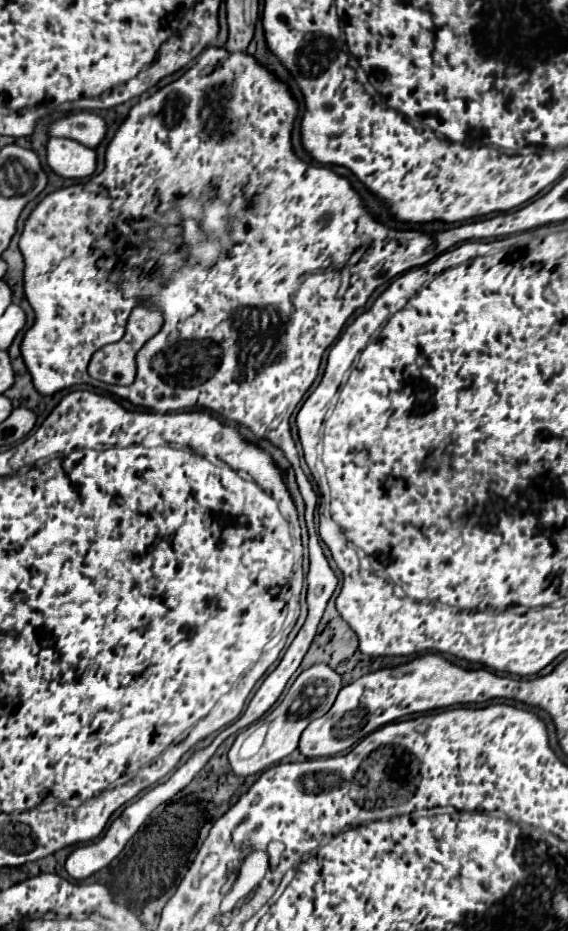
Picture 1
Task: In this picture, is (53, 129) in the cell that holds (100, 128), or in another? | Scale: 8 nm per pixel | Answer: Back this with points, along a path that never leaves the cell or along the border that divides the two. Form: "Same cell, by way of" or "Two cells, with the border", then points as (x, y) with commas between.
Same cell, by way of (88, 118)

